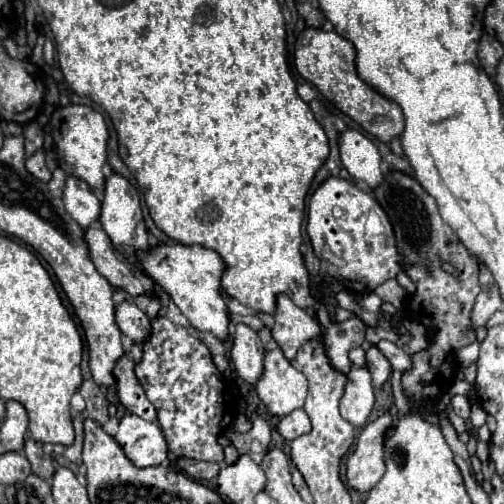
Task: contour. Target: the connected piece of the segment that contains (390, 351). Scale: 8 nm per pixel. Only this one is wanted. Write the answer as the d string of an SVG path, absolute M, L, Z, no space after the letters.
M380 340L376 346L388 358L388 362L392 364L392 368L396 368L400 372L404 372L404 370L410 368L410 356L400 346L396 346L396 344L388 342L388 340Z

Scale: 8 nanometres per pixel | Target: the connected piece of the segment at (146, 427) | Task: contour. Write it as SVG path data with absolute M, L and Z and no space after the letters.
M126 414L120 420L120 428L114 438L138 468L160 466L168 456L168 444L160 426L156 422L142 420L136 414Z

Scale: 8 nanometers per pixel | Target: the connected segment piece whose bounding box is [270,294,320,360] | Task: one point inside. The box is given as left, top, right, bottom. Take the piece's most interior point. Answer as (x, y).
(293, 326)

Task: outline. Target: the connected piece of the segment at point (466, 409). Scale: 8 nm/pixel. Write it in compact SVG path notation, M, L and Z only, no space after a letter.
M454 396L454 398L452 398L452 408L454 408L454 412L456 412L458 416L462 416L464 420L470 418L470 402L468 402L466 396Z

